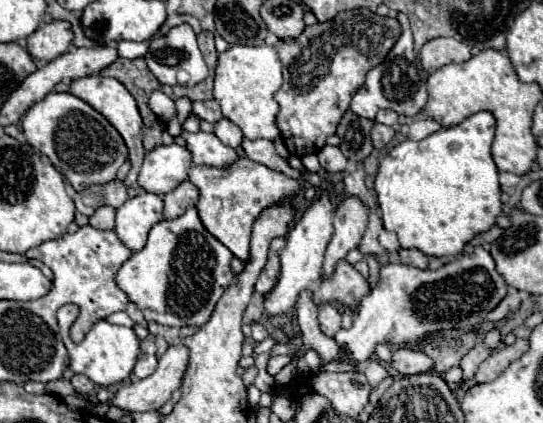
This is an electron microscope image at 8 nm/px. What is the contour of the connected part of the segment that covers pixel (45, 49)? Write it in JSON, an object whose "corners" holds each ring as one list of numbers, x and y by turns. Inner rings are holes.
{"corners":[[52,20,28,36,26,50,38,64,44,64,44,62,52,62,54,58,68,52,70,44,72,44,70,22]]}

